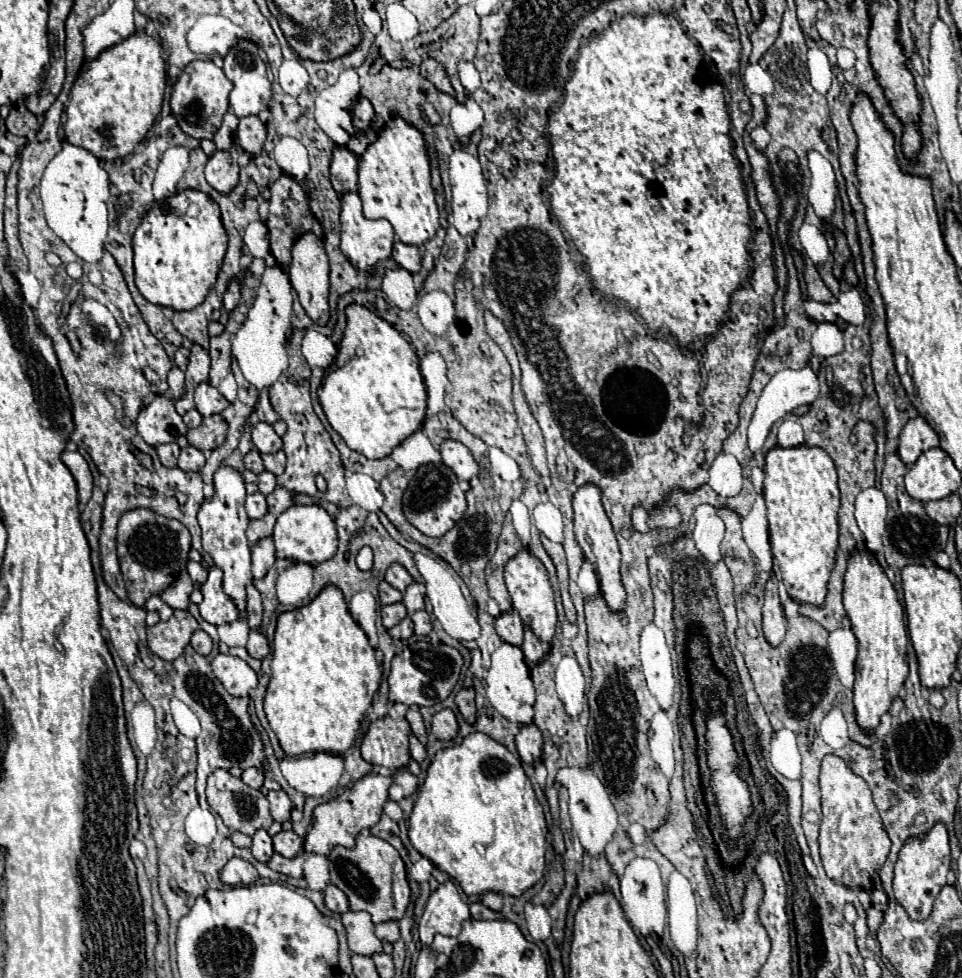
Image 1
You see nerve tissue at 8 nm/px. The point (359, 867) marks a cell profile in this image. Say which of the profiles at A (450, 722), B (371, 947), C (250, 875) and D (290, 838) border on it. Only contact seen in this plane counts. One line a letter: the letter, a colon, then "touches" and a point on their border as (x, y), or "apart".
A: apart
B: touches (364, 911)
C: apart
D: apart

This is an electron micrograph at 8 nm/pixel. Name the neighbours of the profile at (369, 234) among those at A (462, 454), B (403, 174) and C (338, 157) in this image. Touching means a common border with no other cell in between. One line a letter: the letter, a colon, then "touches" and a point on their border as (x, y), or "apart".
A: apart
B: touches (377, 218)
C: touches (347, 191)

